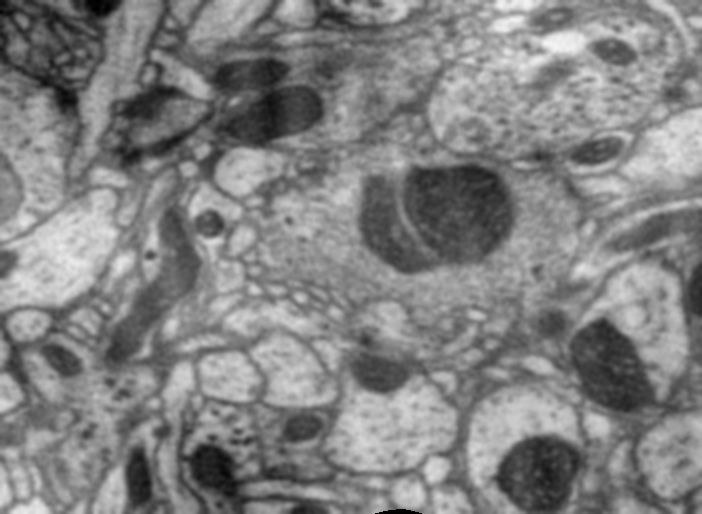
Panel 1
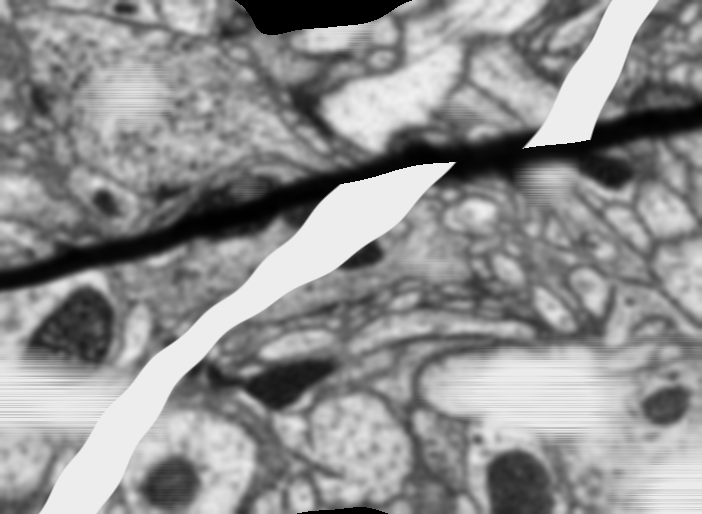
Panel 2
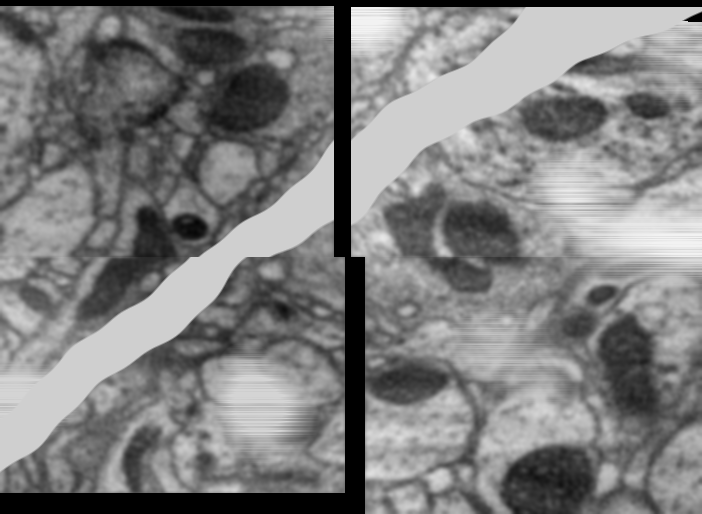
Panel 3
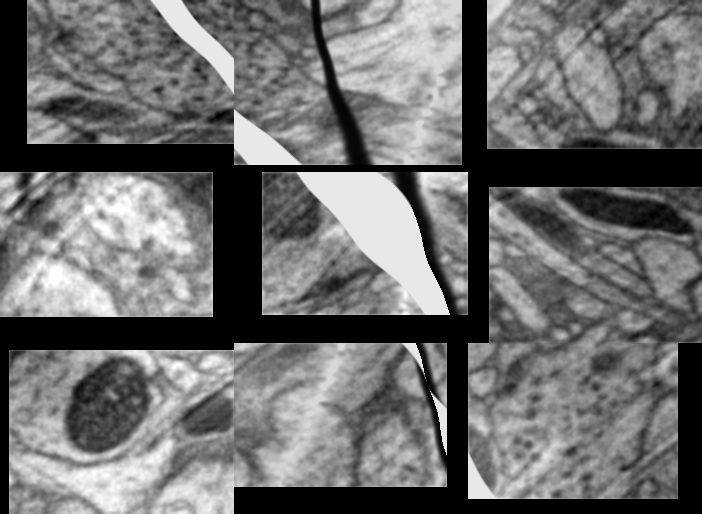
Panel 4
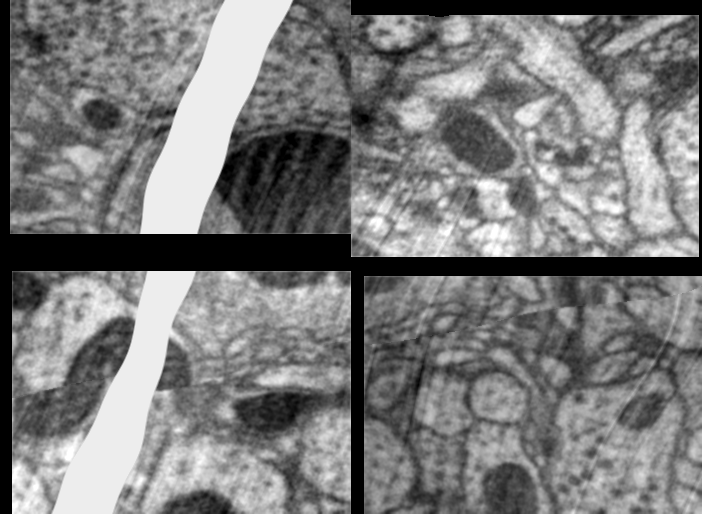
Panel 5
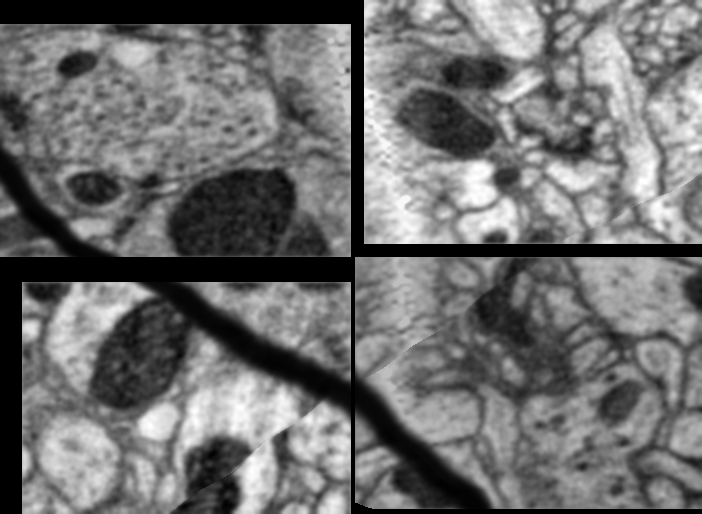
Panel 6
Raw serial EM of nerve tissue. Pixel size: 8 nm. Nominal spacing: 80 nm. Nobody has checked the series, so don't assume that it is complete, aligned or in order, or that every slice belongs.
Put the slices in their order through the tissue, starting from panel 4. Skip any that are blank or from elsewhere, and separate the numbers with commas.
4, 2, 5, 6, 1, 3

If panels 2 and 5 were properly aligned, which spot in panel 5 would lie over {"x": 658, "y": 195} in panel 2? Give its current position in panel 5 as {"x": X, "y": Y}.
{"x": 657, "y": 210}

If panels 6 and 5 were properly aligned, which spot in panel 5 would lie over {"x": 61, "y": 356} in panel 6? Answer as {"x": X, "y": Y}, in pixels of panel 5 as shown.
{"x": 36, "y": 364}

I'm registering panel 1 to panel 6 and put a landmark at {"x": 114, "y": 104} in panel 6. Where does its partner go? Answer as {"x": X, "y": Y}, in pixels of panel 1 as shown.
{"x": 581, "y": 85}

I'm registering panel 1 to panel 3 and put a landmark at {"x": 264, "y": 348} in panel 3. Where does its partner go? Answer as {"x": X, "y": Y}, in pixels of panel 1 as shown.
{"x": 254, "y": 338}

